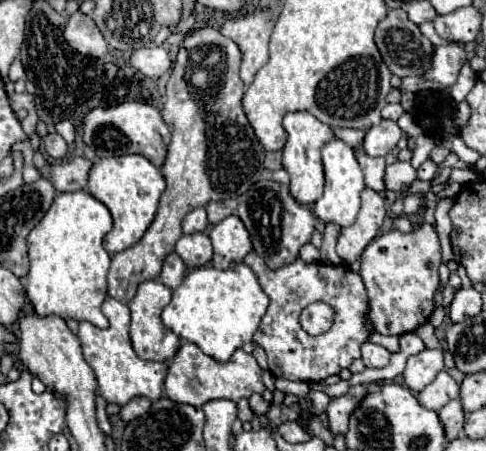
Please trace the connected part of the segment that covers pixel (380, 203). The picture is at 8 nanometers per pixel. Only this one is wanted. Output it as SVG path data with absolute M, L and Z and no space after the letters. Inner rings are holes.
M366 188L362 192L362 206L358 212L358 218L352 226L344 226L338 238L338 254L348 264L358 260L364 252L364 248L374 240L378 230L382 228L386 216L386 204L382 194L374 192L372 188Z

